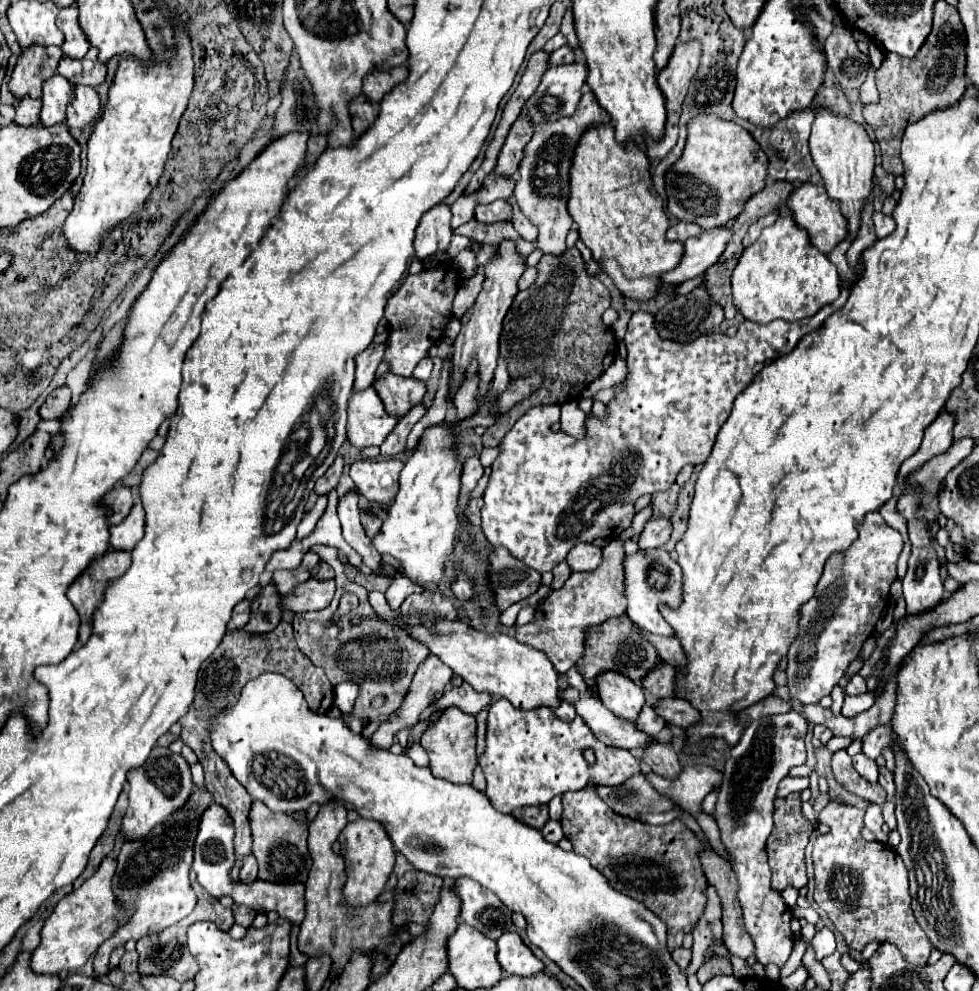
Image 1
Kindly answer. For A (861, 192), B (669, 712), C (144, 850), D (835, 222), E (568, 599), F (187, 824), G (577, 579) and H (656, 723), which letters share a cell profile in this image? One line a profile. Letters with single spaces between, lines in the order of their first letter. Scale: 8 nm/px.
A
B
C F
D
E G
H

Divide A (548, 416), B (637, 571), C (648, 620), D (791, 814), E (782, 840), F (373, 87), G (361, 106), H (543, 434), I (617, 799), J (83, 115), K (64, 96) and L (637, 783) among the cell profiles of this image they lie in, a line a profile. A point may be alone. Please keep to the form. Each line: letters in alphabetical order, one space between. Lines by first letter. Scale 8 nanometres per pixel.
A H
B C
D E
F
G
I L
J
K

